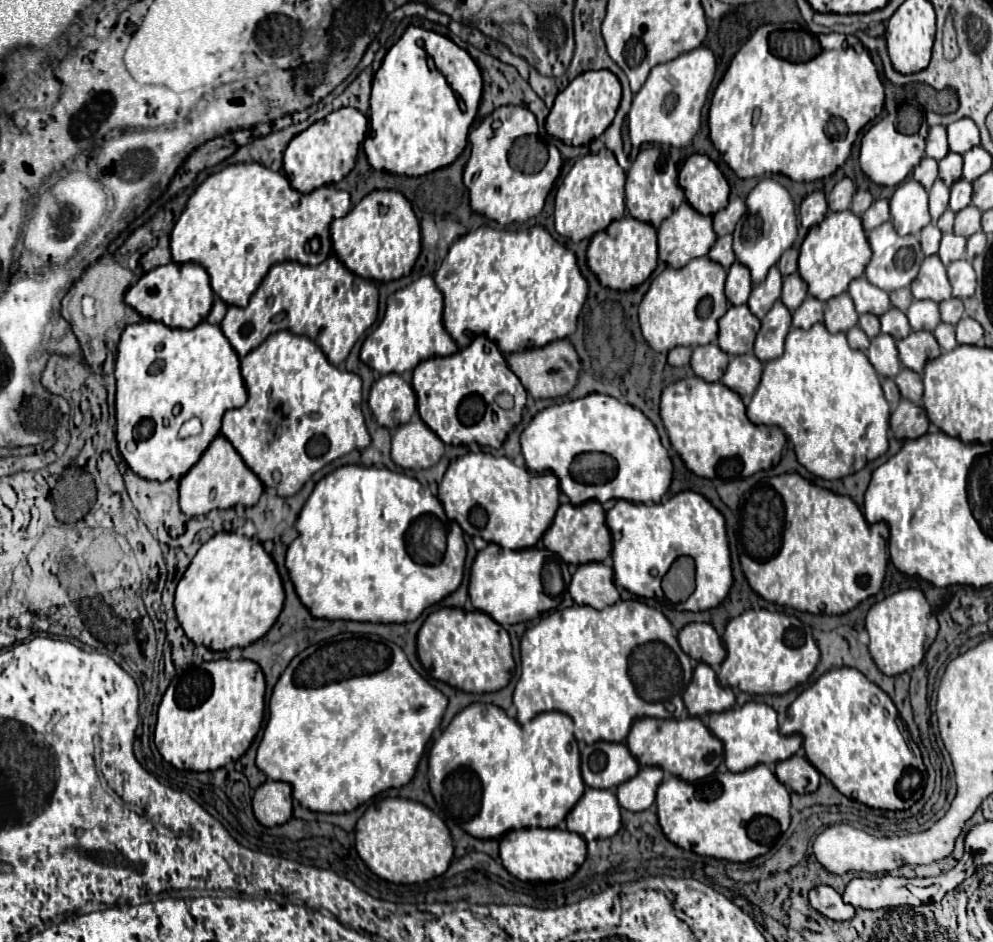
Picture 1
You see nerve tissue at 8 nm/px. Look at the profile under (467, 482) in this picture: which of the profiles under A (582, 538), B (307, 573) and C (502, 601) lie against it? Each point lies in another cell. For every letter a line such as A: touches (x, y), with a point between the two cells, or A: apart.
A: touches (550, 525)
B: touches (446, 515)
C: touches (511, 548)

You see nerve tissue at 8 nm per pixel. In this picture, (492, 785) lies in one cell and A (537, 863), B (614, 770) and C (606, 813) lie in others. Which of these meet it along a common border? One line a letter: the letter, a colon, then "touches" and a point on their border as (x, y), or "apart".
A: touches (528, 827)
B: touches (579, 765)
C: touches (574, 805)

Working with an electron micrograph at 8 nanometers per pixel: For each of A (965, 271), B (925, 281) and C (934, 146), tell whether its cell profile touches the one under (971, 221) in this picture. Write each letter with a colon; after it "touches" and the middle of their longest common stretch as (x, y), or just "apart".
A: apart
B: apart
C: apart

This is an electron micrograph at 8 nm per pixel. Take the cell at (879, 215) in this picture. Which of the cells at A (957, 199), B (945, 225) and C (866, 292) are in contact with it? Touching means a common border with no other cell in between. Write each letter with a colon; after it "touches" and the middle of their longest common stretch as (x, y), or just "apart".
A: apart
B: apart
C: apart

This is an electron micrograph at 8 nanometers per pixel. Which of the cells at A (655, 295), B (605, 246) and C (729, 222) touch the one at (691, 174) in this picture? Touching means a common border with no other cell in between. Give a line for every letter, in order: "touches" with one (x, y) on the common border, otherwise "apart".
A: apart
B: apart
C: touches (722, 208)

